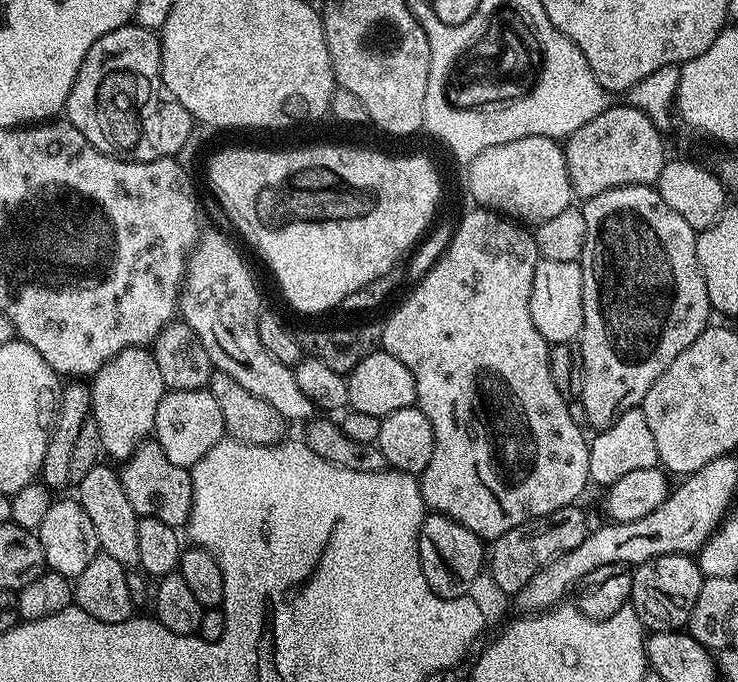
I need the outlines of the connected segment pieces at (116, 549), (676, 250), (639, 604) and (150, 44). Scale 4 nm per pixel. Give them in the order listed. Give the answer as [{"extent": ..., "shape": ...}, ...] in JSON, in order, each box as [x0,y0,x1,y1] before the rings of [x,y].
[{"extent":[78,462,139,570],"shape":[[[97,462],[86,478],[78,486],[78,502],[90,522],[94,522],[94,534],[98,534],[100,552],[114,558],[114,562],[123,564],[125,569],[132,570],[139,565],[138,558],[138,517],[134,506],[130,506],[130,498],[126,498],[126,490],[122,486],[119,473],[107,468],[104,462]]]},{"extent":[578,184,713,430],"shape":[[[635,184],[615,188],[597,196],[587,197],[585,204],[588,205],[583,205],[582,211],[586,218],[586,246],[578,261],[582,270],[582,310],[584,311],[584,325],[578,337],[584,367],[582,394],[579,399],[585,406],[587,423],[593,425],[593,429],[603,430],[609,428],[618,418],[622,418],[622,414],[626,414],[631,408],[640,408],[643,405],[646,390],[650,390],[650,386],[654,386],[654,382],[662,378],[666,366],[670,366],[670,362],[674,362],[674,358],[678,358],[678,354],[682,354],[682,350],[686,350],[686,346],[690,346],[690,342],[694,342],[694,338],[698,338],[698,334],[702,334],[702,330],[709,327],[708,312],[713,311],[713,306],[708,300],[706,282],[702,278],[702,270],[698,266],[696,257],[697,229],[692,228],[690,222],[683,220],[676,211],[670,210],[670,206],[666,206],[666,202],[662,202],[662,198],[656,193],[655,187]]]},{"extent":[630,554,705,633],"shape":[[[666,554],[644,564],[635,565],[632,573],[632,598],[630,607],[638,614],[638,618],[649,633],[654,632],[679,632],[687,625],[690,610],[694,610],[694,601],[698,598],[698,590],[702,590],[705,575],[700,570],[700,565],[691,555]]]},{"extent":[66,22,194,160],"shape":[[[135,22],[123,24],[118,30],[110,30],[110,34],[102,34],[102,38],[98,38],[98,42],[94,42],[94,46],[90,46],[90,54],[86,54],[86,58],[78,70],[78,78],[68,95],[66,120],[67,123],[73,124],[98,151],[104,152],[107,156],[116,156],[119,160],[167,160],[179,157],[181,155],[179,152],[183,150],[184,143],[191,138],[192,128],[194,129],[192,115],[181,106],[178,98],[174,98],[174,94],[170,94],[170,90],[160,73],[159,35],[153,29],[142,28]]]}]

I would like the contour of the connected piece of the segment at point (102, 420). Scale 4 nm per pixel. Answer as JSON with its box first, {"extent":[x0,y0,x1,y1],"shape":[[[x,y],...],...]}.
{"extent":[90,346,166,455],"shape":[[[131,346],[121,349],[91,377],[90,387],[90,420],[98,428],[105,453],[125,455],[141,437],[153,431],[154,418],[158,414],[158,402],[162,402],[166,389],[162,382],[162,374],[158,370],[158,362],[154,362],[147,347]]]}

